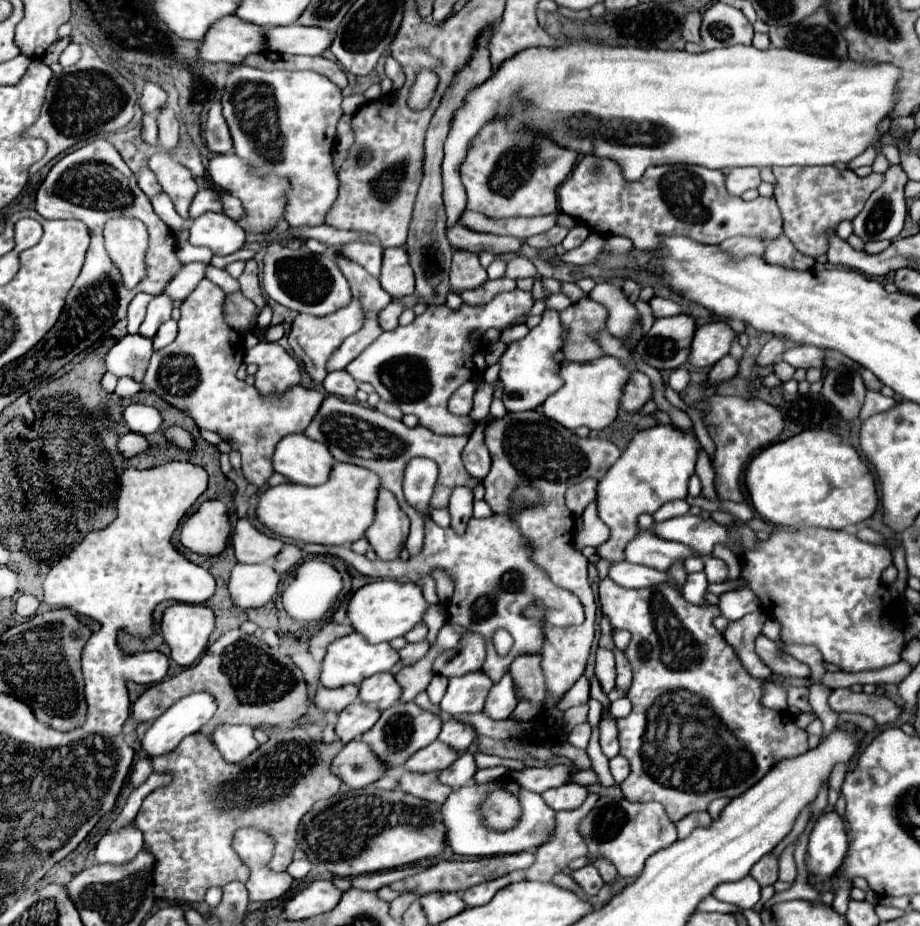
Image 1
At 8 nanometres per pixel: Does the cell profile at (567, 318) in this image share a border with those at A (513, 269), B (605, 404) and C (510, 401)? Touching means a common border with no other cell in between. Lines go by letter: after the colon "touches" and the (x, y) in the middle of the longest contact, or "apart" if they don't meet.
A: apart
B: touches (585, 361)
C: touches (563, 331)

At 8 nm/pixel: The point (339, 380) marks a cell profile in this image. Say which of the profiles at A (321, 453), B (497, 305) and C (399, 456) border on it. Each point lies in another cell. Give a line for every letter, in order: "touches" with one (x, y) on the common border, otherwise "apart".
A: apart
B: touches (351, 375)
C: touches (340, 397)

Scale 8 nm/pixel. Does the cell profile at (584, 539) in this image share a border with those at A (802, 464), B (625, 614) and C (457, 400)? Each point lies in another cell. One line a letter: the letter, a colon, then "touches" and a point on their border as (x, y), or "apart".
A: apart
B: apart
C: apart

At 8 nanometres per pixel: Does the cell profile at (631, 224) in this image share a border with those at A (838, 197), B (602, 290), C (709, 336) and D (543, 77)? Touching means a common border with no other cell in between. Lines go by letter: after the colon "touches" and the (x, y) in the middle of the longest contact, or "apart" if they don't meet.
A: touches (780, 214)
B: apart
C: apart
D: touches (648, 166)

